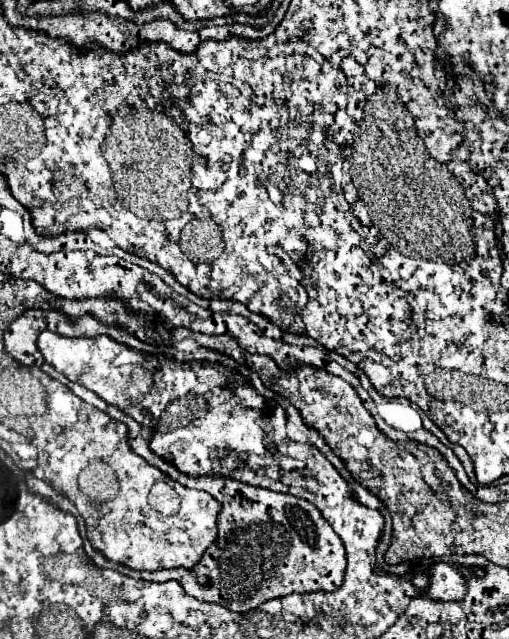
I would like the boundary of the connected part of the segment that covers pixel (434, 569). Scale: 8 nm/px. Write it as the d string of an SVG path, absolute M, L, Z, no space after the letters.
M438 562L432 564L426 571L430 577L430 585L425 593L428 598L440 601L460 601L464 597L466 579L456 567Z

